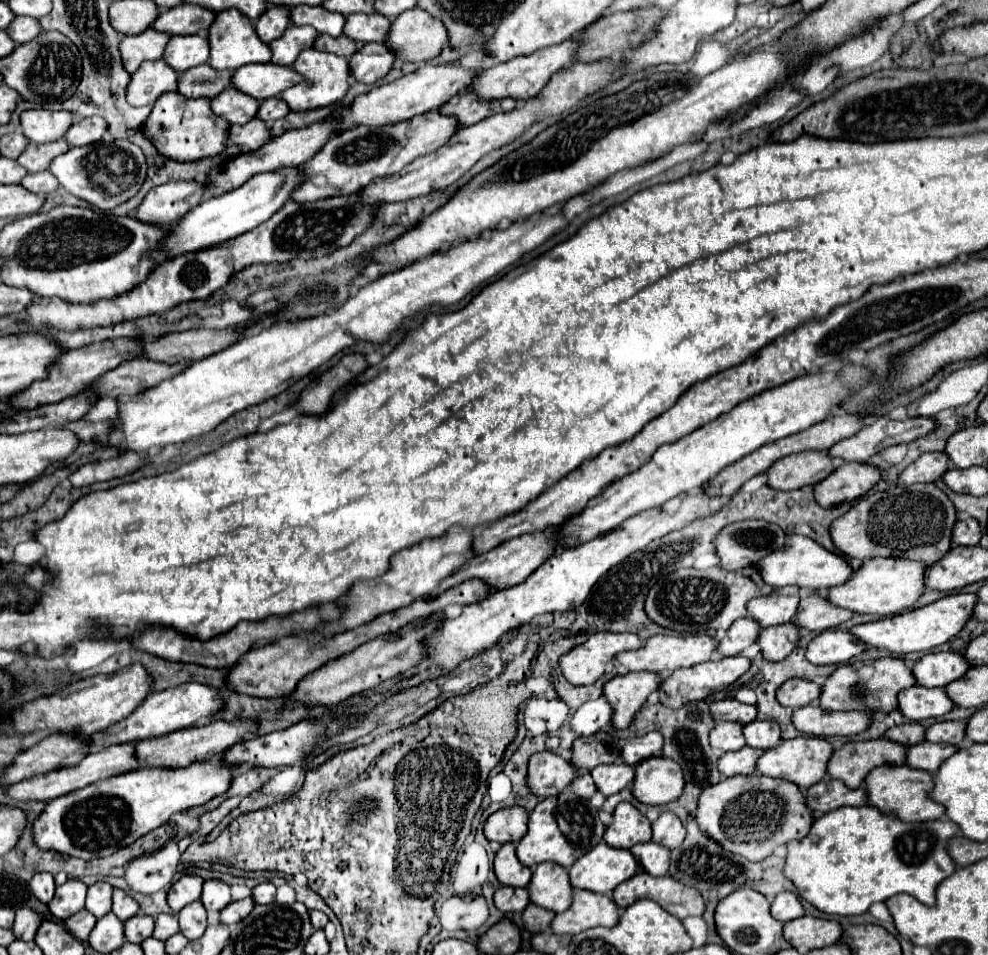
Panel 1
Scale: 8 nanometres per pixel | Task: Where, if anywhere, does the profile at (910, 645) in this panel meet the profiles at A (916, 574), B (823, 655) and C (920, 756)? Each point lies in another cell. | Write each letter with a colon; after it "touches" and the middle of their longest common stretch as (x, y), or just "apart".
A: touches (895, 614)
B: touches (856, 638)
C: apart

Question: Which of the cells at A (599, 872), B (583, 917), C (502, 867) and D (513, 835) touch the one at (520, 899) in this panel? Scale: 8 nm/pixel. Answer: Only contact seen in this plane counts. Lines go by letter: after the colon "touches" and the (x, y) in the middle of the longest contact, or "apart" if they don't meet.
A: apart
B: apart
C: touches (512, 887)
D: apart

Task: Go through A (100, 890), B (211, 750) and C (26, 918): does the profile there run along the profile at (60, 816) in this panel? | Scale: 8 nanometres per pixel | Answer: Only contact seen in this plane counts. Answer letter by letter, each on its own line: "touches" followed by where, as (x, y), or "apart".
A: apart
B: touches (179, 767)
C: apart

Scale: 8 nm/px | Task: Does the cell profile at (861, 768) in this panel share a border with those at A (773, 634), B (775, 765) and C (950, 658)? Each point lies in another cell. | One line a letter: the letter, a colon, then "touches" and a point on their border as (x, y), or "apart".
A: apart
B: touches (827, 762)
C: apart

